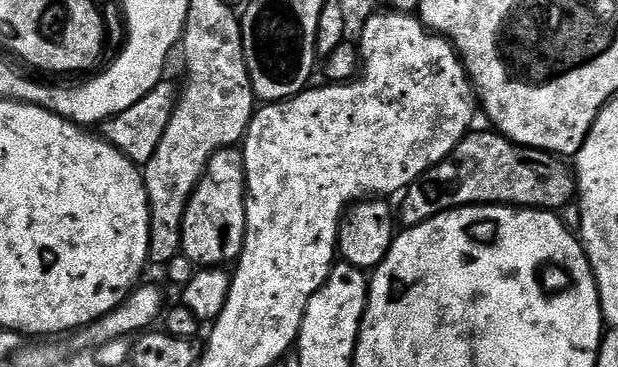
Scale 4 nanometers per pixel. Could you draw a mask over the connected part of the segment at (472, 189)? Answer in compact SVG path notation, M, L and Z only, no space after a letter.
M501 130L471 131L450 156L431 166L405 190L401 197L401 223L406 226L420 224L440 210L479 202L509 202L515 206L541 206L546 210L558 210L561 204L568 203L576 196L575 169L571 161L569 164L558 152L561 151L522 144Z

